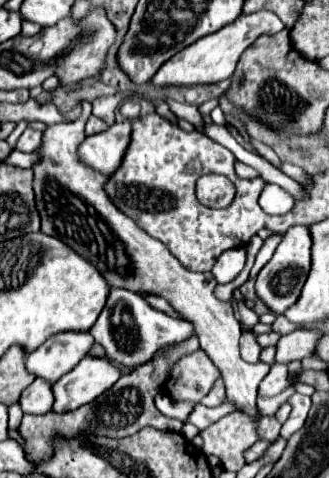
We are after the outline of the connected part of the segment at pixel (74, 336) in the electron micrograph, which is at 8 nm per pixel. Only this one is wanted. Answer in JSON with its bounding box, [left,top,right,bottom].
[27,332,93,382]

